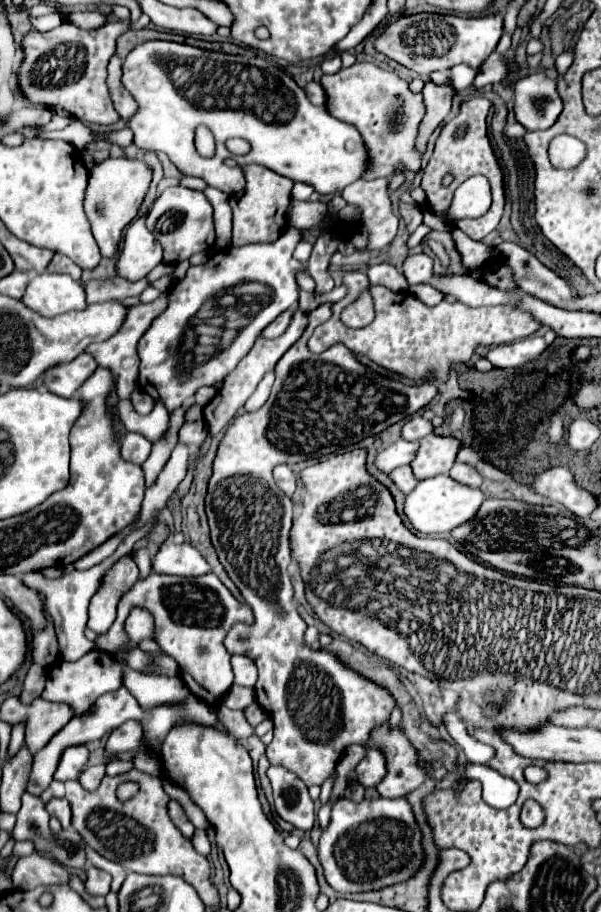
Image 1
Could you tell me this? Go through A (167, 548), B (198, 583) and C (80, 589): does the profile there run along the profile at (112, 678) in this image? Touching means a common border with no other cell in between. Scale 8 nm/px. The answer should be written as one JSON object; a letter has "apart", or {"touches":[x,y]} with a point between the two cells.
{"A":"apart","B":{"touches":[103,650]},"C":{"touches":[76,659]}}

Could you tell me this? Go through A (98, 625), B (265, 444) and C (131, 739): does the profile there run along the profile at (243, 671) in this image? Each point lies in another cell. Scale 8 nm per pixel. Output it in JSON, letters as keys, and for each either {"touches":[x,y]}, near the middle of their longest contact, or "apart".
{"A":"apart","B":{"touches":[253,663]},"C":"apart"}

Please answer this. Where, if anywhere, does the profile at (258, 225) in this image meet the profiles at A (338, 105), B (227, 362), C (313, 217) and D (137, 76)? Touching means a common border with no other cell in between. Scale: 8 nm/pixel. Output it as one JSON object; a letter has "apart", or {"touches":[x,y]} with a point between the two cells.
{"A":"apart","B":{"touches":[259,242]},"C":{"touches":[286,211]},"D":{"touches":[261,165]}}

